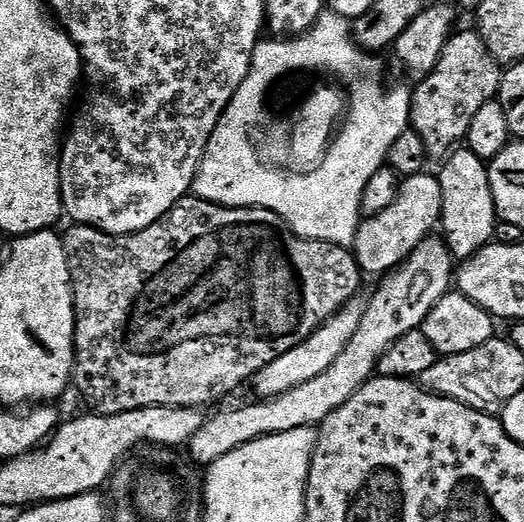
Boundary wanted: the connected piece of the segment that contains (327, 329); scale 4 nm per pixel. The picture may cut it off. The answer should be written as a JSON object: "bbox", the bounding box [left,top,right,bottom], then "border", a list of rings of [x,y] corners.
{"bbox":[254,299,364,399],"border":[[[356,299],[349,301],[325,325],[321,325],[302,343],[298,343],[298,347],[286,351],[286,355],[278,355],[274,363],[258,370],[254,378],[255,396],[260,399],[277,397],[286,391],[294,391],[294,387],[302,387],[302,383],[310,383],[310,379],[318,379],[318,375],[322,375],[322,371],[326,371],[326,367],[330,367],[330,363],[334,363],[334,359],[342,355],[342,351],[346,351],[350,339],[354,339],[360,321],[364,318],[364,309],[358,302]]]}

